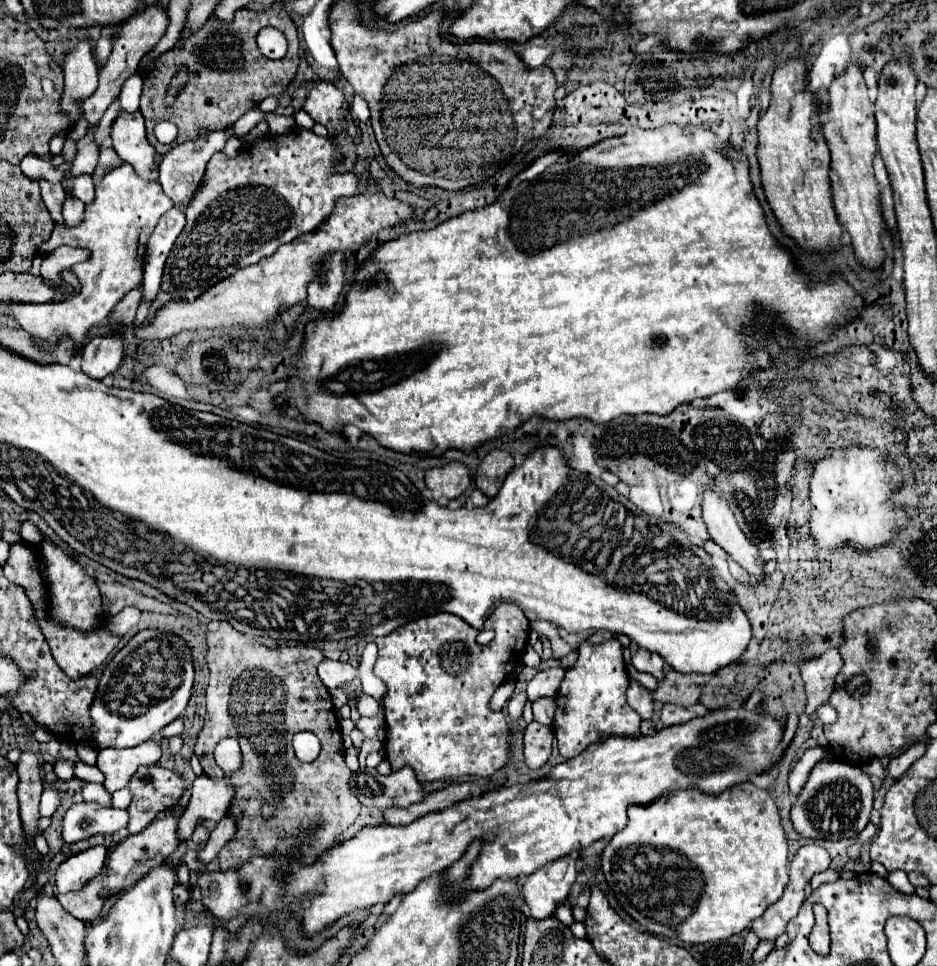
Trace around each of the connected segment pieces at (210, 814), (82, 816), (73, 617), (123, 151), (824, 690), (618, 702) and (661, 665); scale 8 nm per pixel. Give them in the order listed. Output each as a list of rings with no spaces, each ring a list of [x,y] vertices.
[[[201,775],[195,779],[189,807],[185,809],[181,821],[177,823],[177,833],[181,833],[181,841],[191,839],[199,817],[211,819],[211,821],[221,821],[225,817],[225,811],[233,797],[231,793],[233,789],[229,787],[227,779],[229,777],[225,777],[225,781],[213,781],[207,775]]]
[[[77,803],[67,811],[63,819],[63,841],[77,843],[97,833],[111,835],[127,827],[127,823],[127,809],[103,807],[99,803]]]
[[[43,539],[39,549],[41,549],[41,557],[43,557],[47,577],[51,583],[51,619],[57,625],[91,631],[95,627],[95,621],[99,623],[99,615],[103,615],[101,597],[99,597],[95,579],[89,577],[87,571],[77,561],[73,561],[61,547],[57,547],[53,541]]]
[[[123,111],[113,123],[111,139],[117,155],[125,163],[129,163],[139,173],[139,177],[157,181],[157,169],[161,157],[145,137],[143,115],[139,111],[137,113]]]
[[[837,649],[825,651],[821,657],[813,657],[801,665],[801,677],[807,689],[807,703],[805,713],[813,715],[819,705],[829,701],[829,695],[835,689],[835,675],[839,673],[843,659],[839,657]]]
[[[609,639],[601,645],[581,643],[577,663],[565,671],[565,679],[557,691],[553,733],[557,737],[559,753],[571,759],[583,753],[591,743],[601,741],[601,737],[625,735],[637,737],[641,717],[627,705],[625,691],[629,687],[629,675],[623,661],[623,647],[617,639]]]
[[[631,647],[631,657],[633,657],[633,667],[637,671],[645,671],[651,673],[657,681],[661,681],[665,677],[665,661],[655,653],[647,653],[645,649],[639,647]]]

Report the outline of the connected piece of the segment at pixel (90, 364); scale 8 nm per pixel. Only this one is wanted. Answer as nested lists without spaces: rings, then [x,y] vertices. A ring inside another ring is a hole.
[[[93,337],[81,351],[81,371],[93,379],[103,379],[117,371],[123,359],[123,337]]]

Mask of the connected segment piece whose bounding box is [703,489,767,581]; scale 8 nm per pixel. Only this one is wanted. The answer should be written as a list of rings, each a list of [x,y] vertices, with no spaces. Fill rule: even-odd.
[[[707,489],[703,495],[703,521],[709,529],[711,539],[721,545],[735,563],[749,571],[757,581],[765,581],[765,559],[759,555],[759,549],[743,535],[739,529],[725,497]]]

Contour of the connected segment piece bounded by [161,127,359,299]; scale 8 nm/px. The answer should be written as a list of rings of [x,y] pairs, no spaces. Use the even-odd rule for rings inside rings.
[[[293,129],[285,135],[273,135],[273,141],[259,151],[259,141],[245,145],[237,157],[215,153],[207,165],[205,183],[187,207],[187,225],[177,237],[163,273],[163,291],[179,299],[195,299],[209,285],[233,275],[237,269],[269,257],[279,245],[291,243],[295,237],[315,231],[333,211],[335,201],[343,195],[355,195],[359,179],[353,173],[333,173],[337,147],[327,137],[317,137],[309,129]]]

